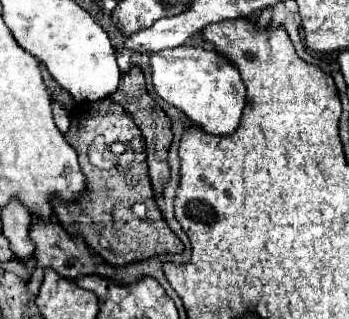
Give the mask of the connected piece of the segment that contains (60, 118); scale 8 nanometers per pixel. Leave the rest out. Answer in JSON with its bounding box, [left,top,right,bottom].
[51,101,71,131]

